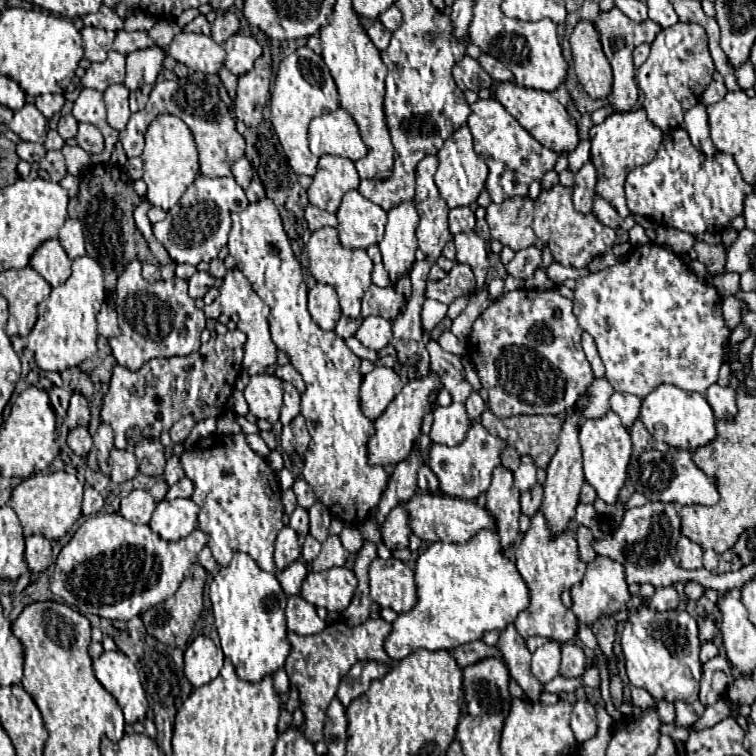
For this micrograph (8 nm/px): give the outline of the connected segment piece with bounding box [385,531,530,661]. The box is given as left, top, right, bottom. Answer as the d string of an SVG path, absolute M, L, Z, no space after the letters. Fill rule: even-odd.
M479 531L465 545L437 541L419 555L415 567L417 605L395 619L393 635L385 641L389 657L401 661L417 649L441 651L479 641L487 631L505 629L527 609L527 583L499 545L495 531Z

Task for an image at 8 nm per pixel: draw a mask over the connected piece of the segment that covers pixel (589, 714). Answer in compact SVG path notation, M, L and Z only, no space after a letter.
M577 701L573 705L571 715L571 729L579 743L591 739L597 733L597 721L595 721L595 707L589 701Z

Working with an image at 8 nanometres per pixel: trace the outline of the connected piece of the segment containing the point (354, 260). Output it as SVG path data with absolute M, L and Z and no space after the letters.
M321 227L321 229L311 233L311 239L307 243L307 253L309 253L309 271L317 279L317 283L333 285L337 295L339 295L343 315L359 319L361 297L371 287L373 261L369 259L367 251L365 249L345 249L339 241L337 229Z

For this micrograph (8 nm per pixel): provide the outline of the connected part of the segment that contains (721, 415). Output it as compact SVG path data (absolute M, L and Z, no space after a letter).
M717 383L705 391L705 399L711 405L717 419L733 419L737 413L735 391L731 387L719 387Z

